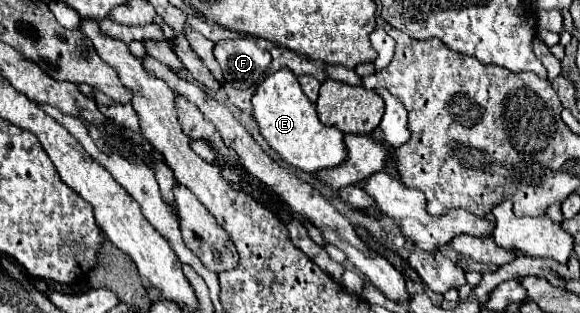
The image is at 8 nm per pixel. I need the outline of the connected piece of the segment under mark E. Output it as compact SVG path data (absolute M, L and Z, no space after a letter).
M281 68L269 74L253 96L253 118L259 124L261 134L267 144L291 166L303 172L319 172L327 168L335 168L347 160L347 146L343 142L345 134L337 128L327 128L319 122L315 104L309 102L297 82L297 78Z

